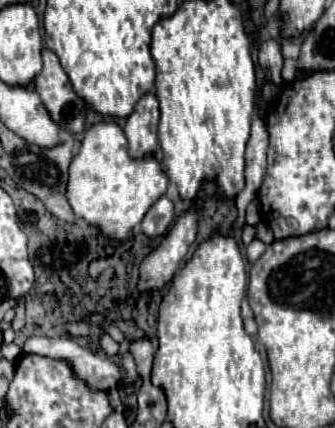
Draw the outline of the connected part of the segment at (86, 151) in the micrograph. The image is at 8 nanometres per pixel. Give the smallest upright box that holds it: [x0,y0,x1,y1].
[66,121,168,239]

